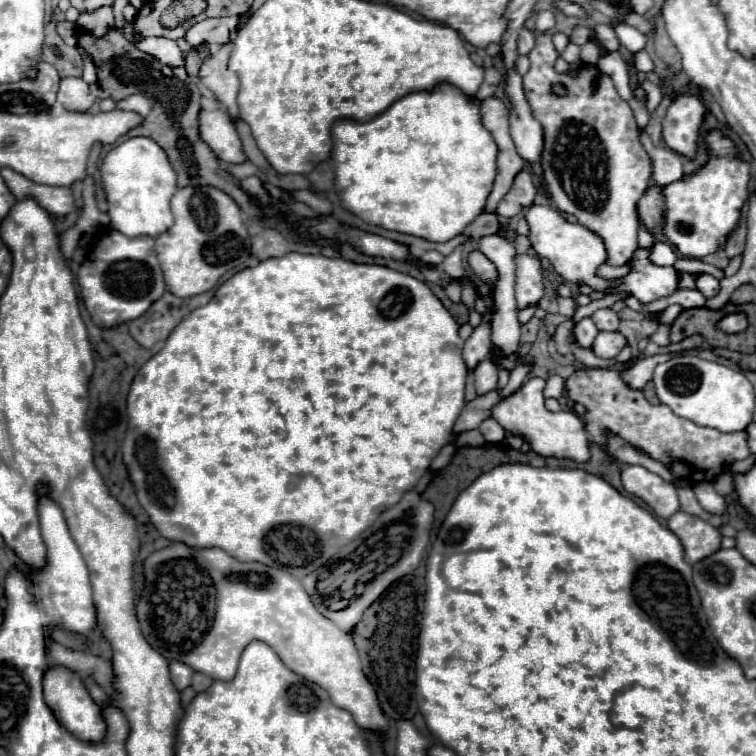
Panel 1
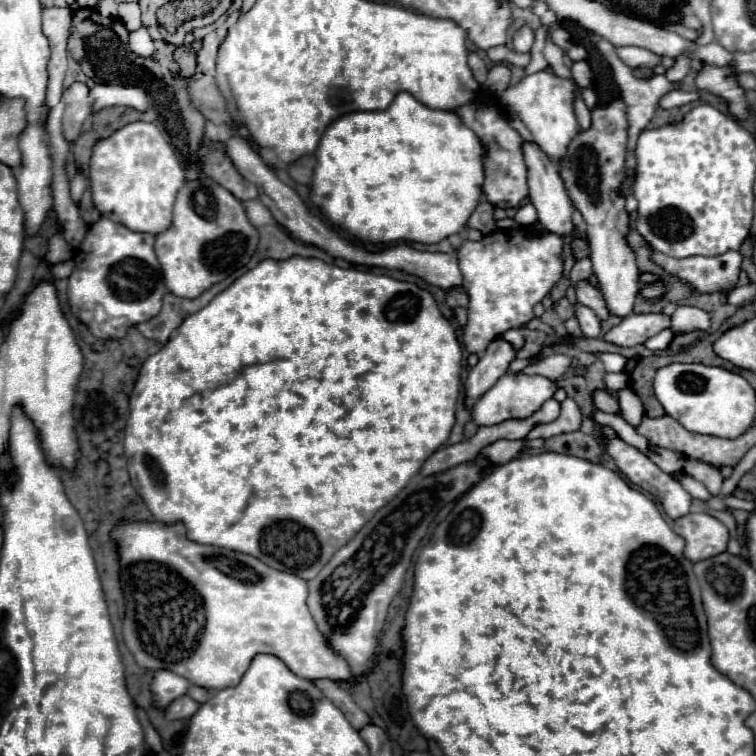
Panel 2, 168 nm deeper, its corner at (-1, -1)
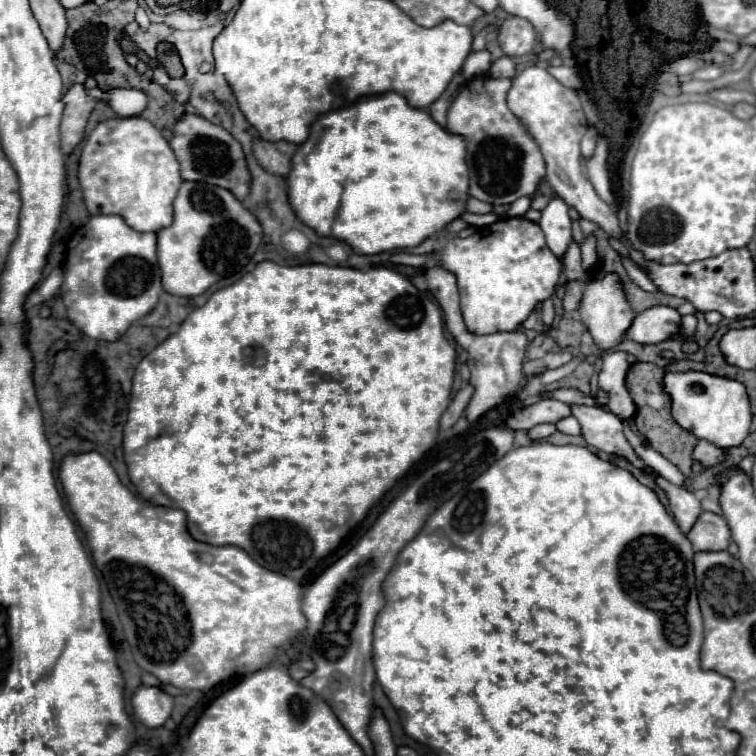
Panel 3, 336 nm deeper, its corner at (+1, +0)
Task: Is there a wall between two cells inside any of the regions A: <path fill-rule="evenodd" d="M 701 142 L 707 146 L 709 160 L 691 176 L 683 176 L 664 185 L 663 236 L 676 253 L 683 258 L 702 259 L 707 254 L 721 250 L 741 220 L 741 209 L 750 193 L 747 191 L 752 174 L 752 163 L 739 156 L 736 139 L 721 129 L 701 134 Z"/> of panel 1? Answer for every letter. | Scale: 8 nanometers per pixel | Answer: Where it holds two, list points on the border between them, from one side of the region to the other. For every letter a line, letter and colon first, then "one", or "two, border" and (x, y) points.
A: one

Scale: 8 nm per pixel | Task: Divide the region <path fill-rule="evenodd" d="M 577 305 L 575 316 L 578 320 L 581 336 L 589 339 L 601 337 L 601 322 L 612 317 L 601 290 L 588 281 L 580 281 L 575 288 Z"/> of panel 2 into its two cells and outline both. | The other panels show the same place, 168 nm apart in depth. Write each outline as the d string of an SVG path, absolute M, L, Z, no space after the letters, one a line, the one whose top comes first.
M580 281L575 288L577 303L585 307L589 307L601 321L606 321L612 317L612 312L608 309L606 301L601 290L596 288L588 281Z
M577 304L575 305L575 316L580 326L581 336L589 339L601 337L601 319L598 319L594 311L591 311L589 307Z

